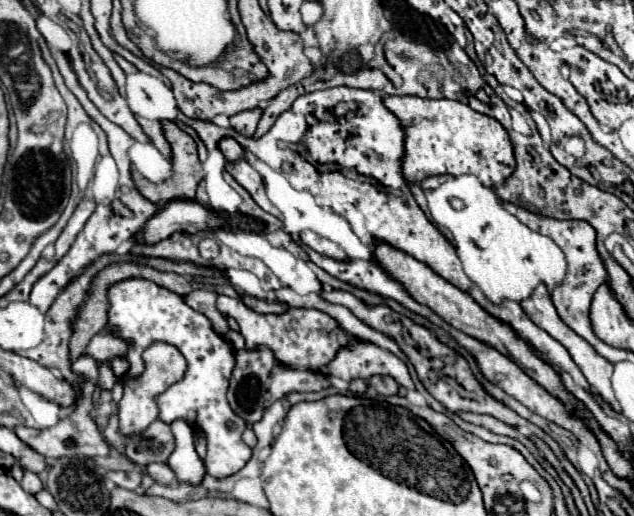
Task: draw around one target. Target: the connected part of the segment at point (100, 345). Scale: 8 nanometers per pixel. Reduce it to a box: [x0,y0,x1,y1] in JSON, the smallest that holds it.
[85,332,133,362]

